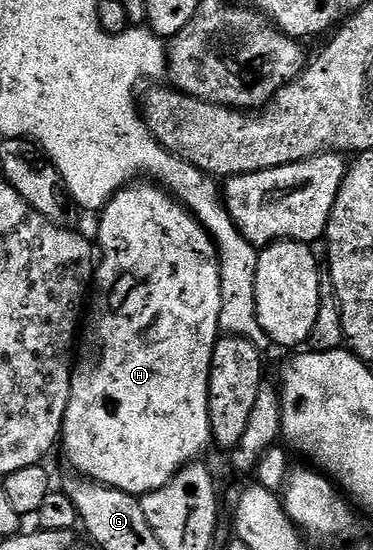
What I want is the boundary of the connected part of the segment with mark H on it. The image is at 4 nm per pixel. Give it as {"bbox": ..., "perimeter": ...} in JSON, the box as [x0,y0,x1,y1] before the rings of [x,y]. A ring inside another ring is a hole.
{"bbox":[62,183,222,495],"perimeter":[[[129,183],[123,186],[108,200],[99,217],[98,264],[94,269],[94,288],[90,293],[92,310],[89,313],[87,310],[86,320],[82,325],[82,336],[78,341],[78,352],[75,354],[72,366],[70,399],[64,416],[62,449],[64,445],[64,453],[79,476],[86,477],[89,481],[96,481],[100,485],[108,485],[123,493],[143,495],[158,491],[166,483],[170,483],[172,476],[185,465],[195,462],[199,458],[196,456],[212,441],[208,414],[208,380],[214,347],[222,333],[220,262],[213,257],[214,246],[209,240],[208,230],[197,221],[189,209],[184,208],[159,184]]]}

